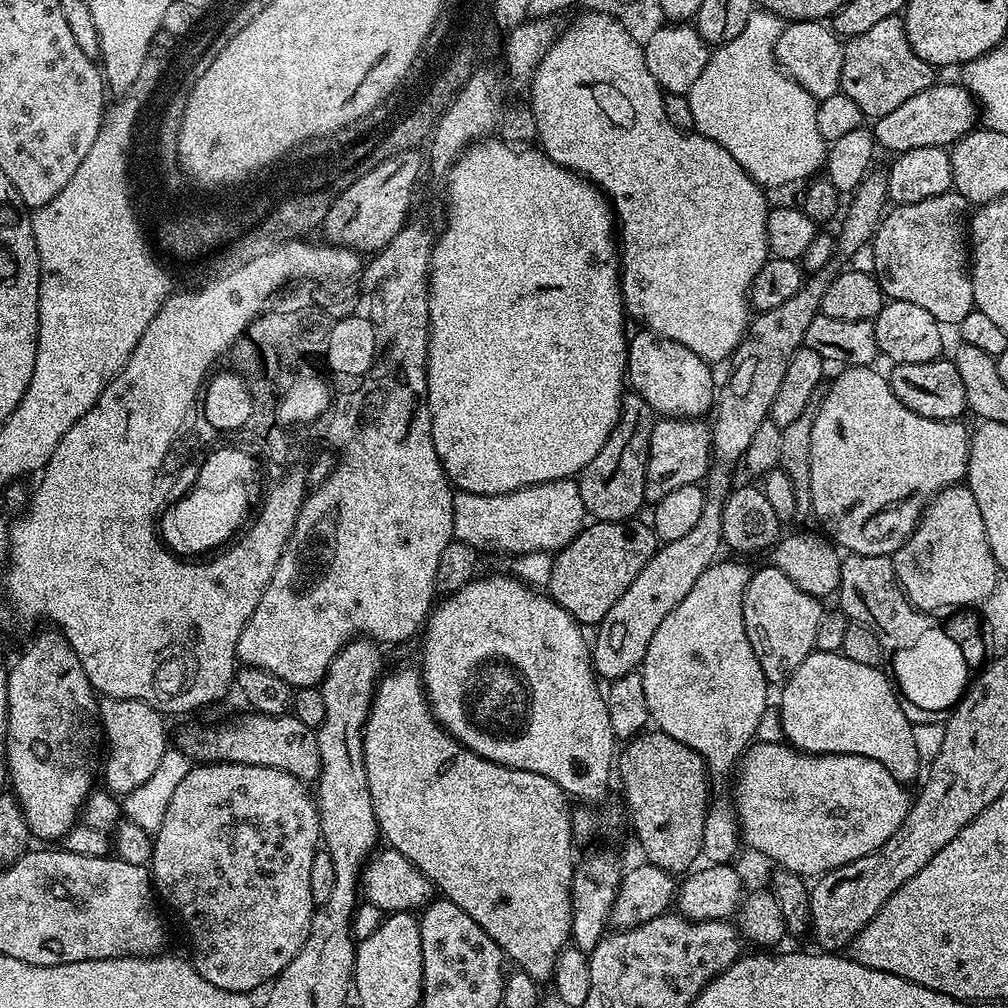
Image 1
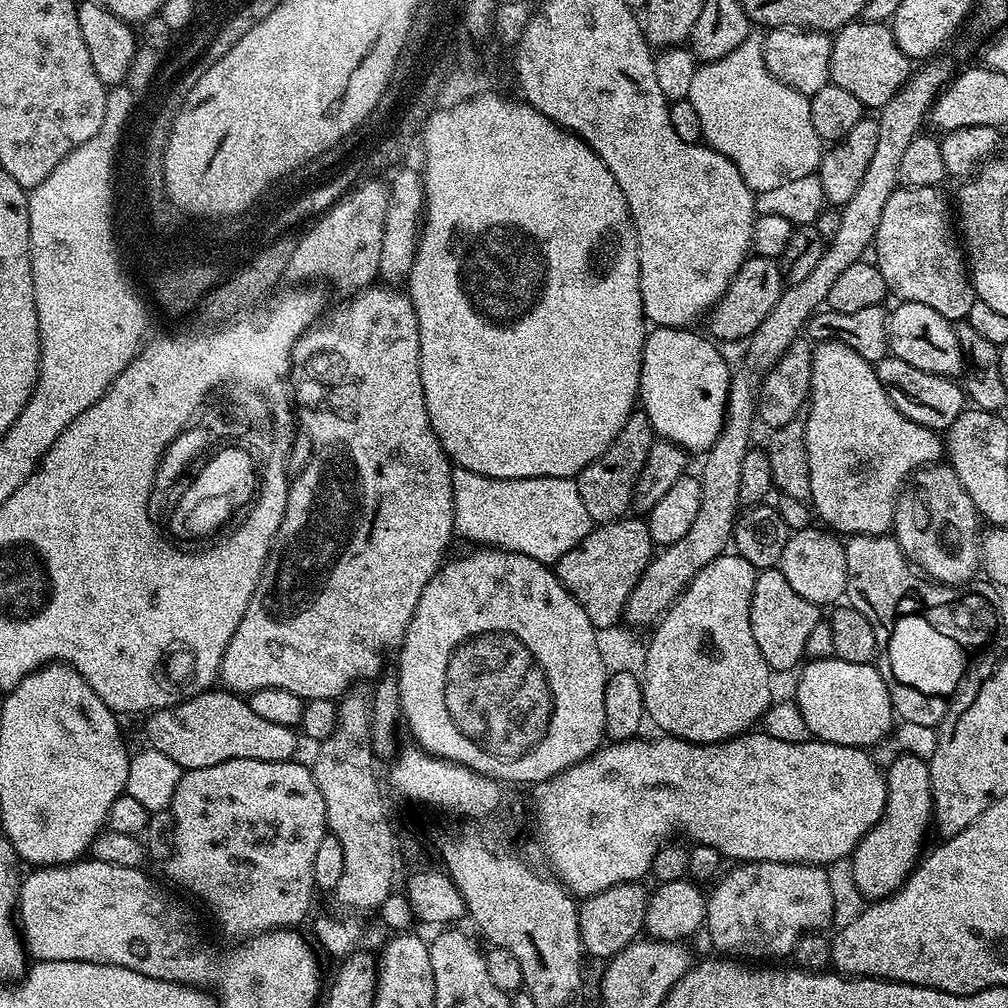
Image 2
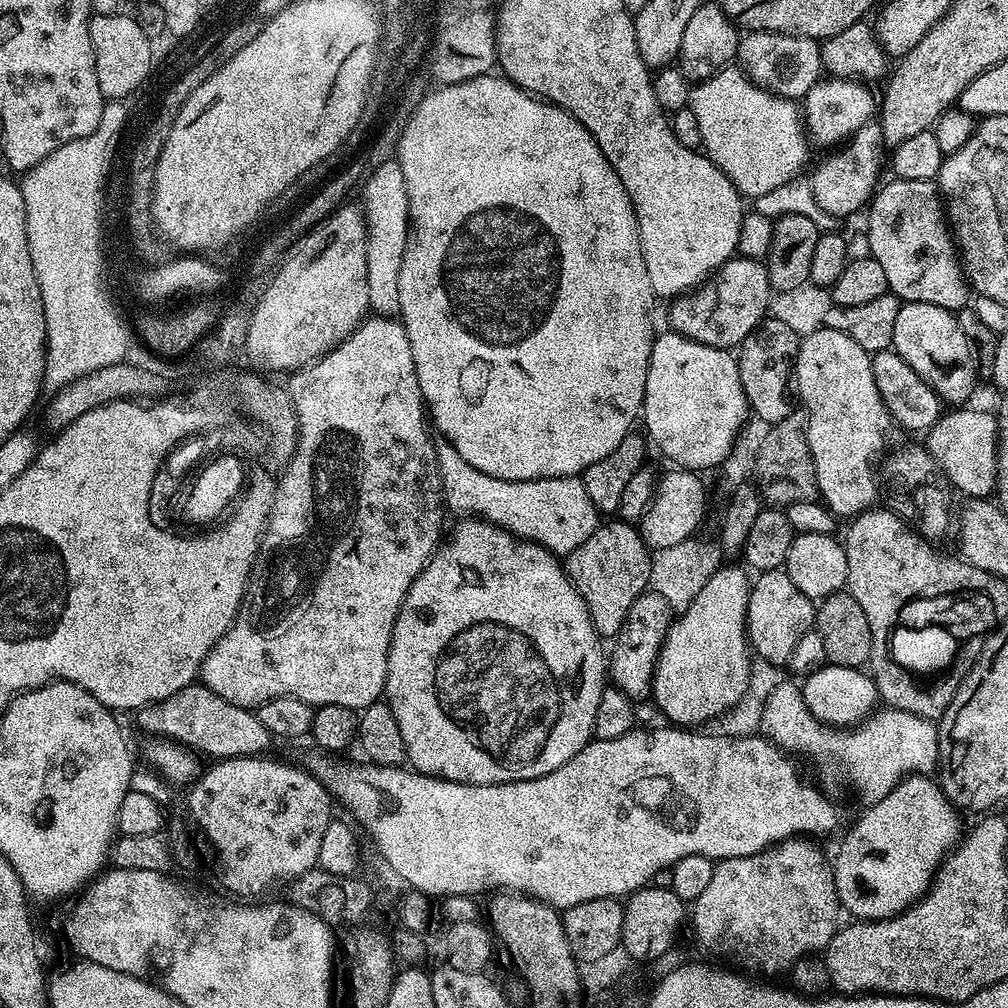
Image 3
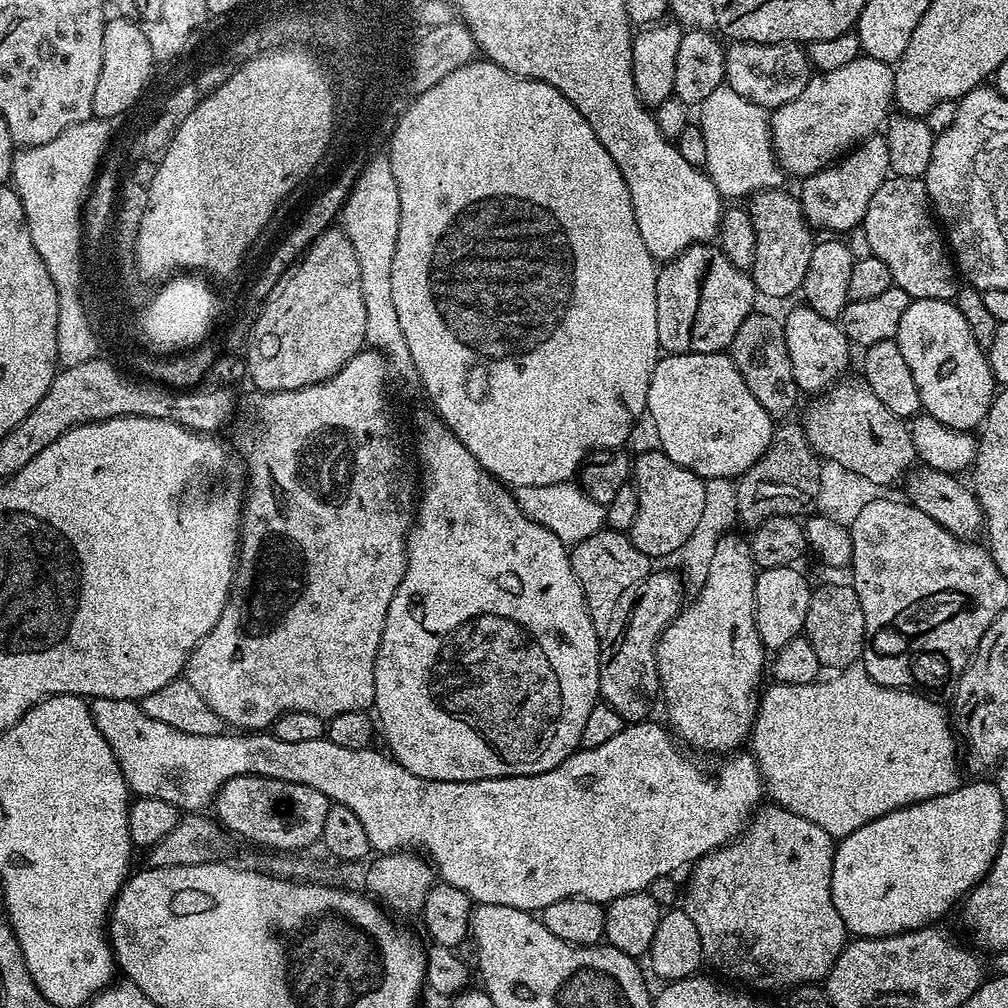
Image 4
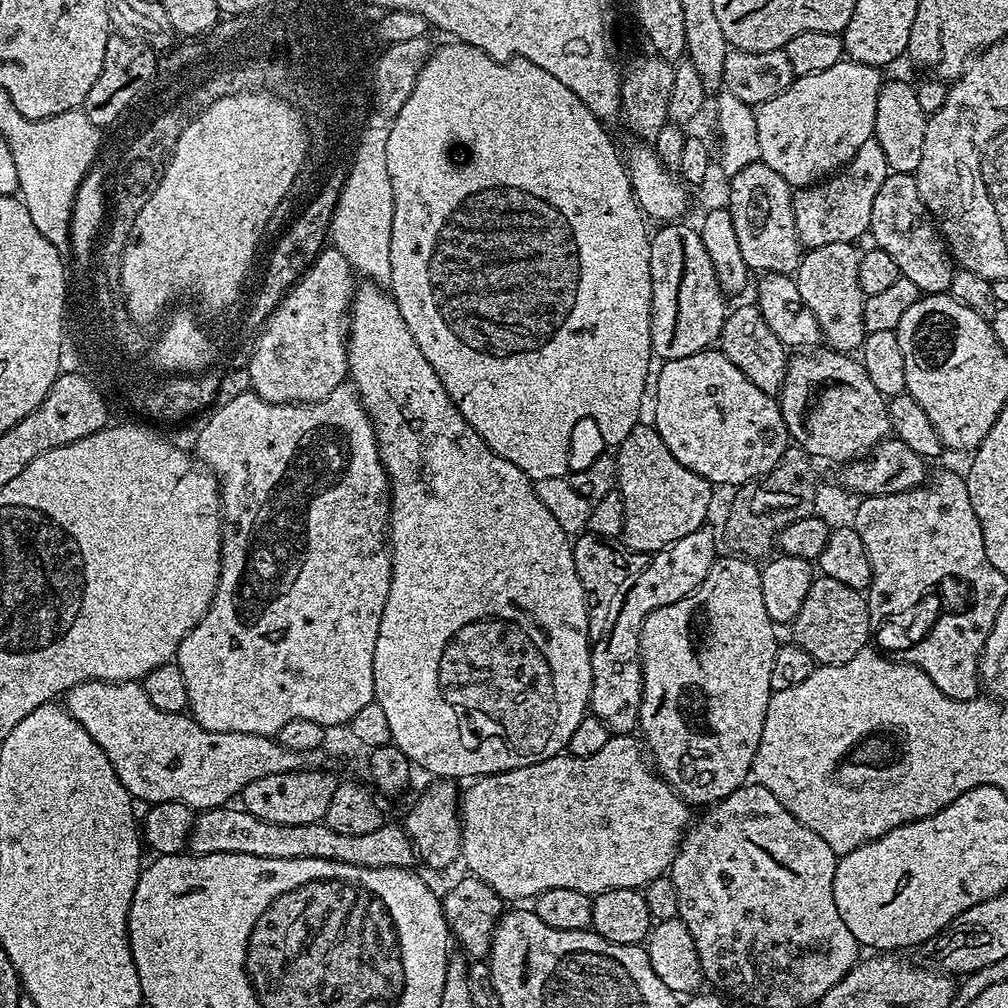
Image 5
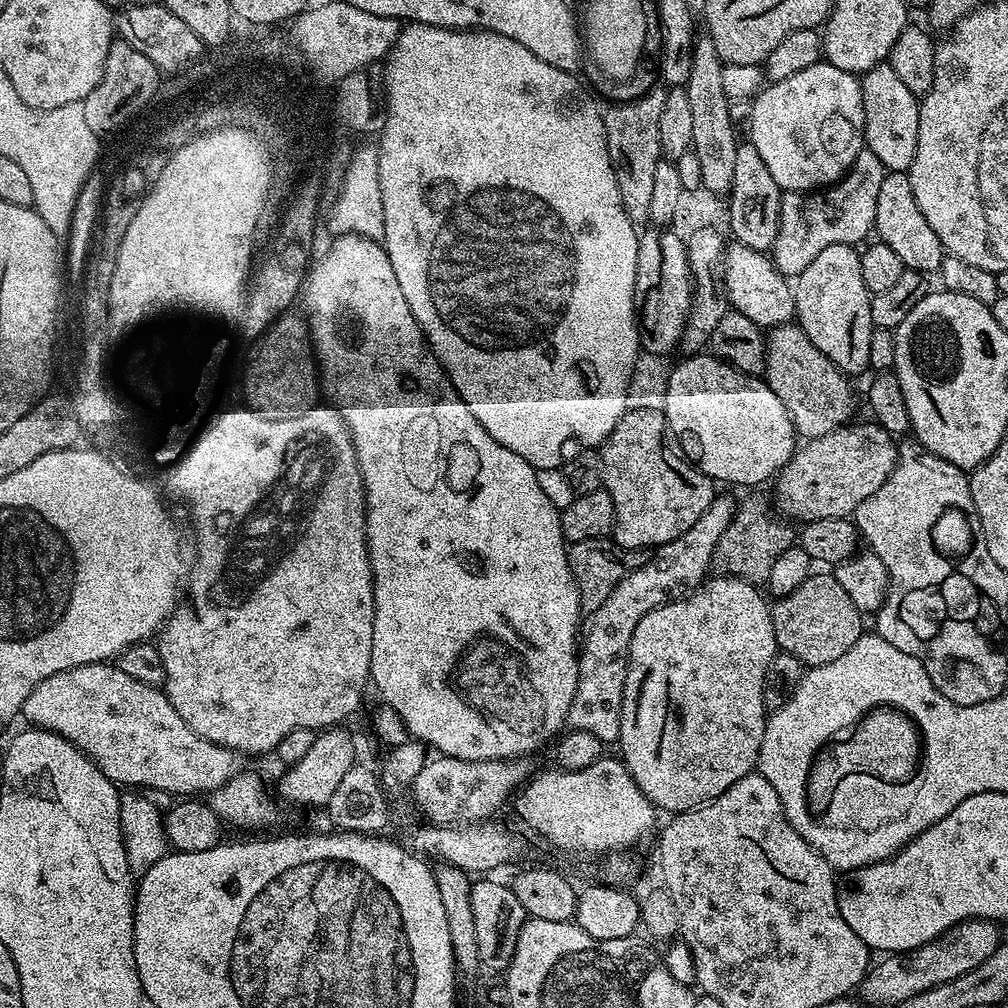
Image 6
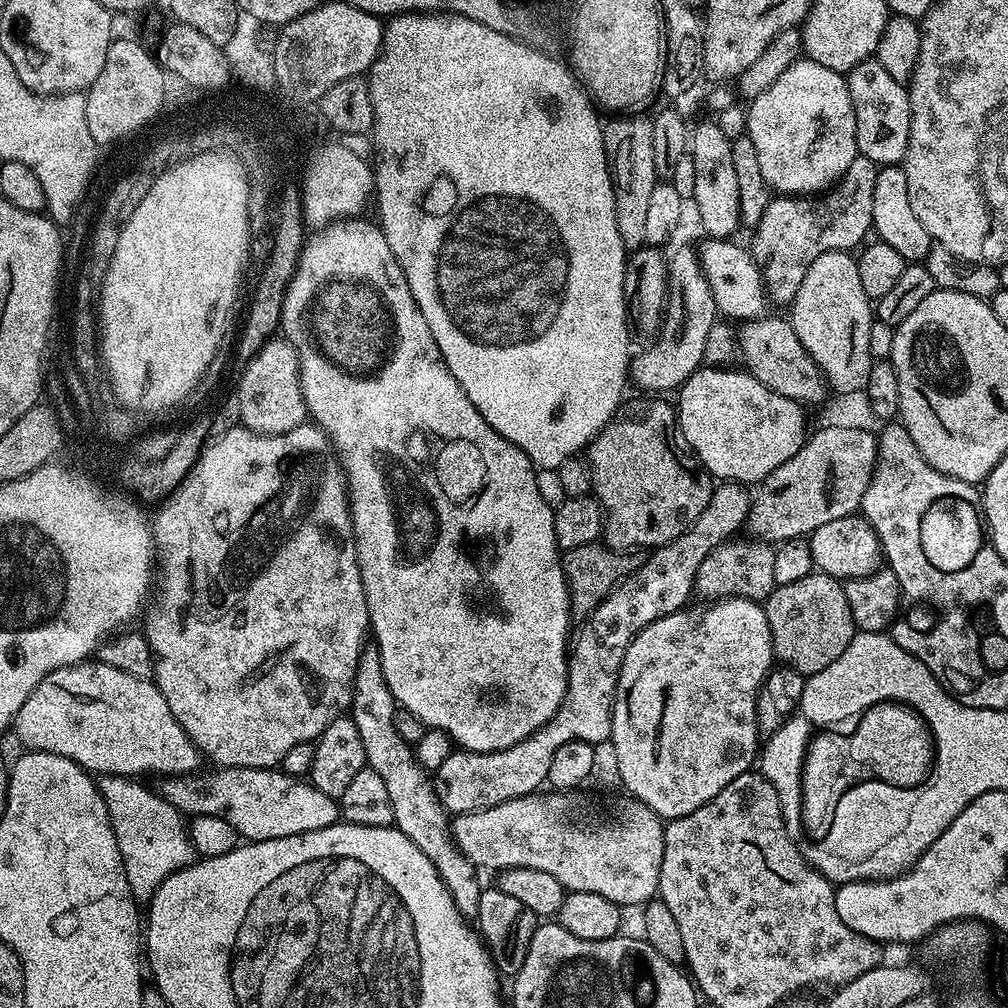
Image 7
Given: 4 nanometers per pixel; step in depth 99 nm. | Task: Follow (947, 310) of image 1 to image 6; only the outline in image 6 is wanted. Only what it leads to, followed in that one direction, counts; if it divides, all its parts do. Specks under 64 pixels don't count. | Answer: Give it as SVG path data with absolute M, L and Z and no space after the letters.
M888 172L882 178L882 186L878 190L878 206L874 232L879 243L890 246L898 258L902 258L905 269L909 272L936 274L946 255L938 234L926 222L922 210L918 210L918 202L914 202L914 190L910 186L907 172Z

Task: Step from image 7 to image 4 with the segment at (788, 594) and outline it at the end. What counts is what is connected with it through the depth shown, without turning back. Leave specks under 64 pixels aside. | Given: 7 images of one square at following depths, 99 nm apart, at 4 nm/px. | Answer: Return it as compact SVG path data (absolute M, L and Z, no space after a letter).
M851 583L824 584L817 587L810 598L810 610L806 610L806 622L803 635L807 636L810 646L818 653L818 662L828 670L843 670L851 668L865 655L866 637L864 634L864 615L862 602L858 602L858 594L853 590Z

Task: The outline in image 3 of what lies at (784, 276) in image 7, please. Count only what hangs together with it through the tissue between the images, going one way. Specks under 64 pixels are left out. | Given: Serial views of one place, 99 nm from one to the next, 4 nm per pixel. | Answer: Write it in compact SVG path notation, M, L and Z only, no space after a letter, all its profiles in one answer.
M873 122L866 126L862 126L852 137L850 137L844 147L836 150L841 150L841 152L836 152L833 156L826 157L816 169L810 172L814 199L818 202L818 206L826 213L841 218L847 218L847 216L854 215L860 207L861 211L861 209L871 201L878 185L881 183L882 177L880 177L880 167L882 167L883 164L885 167L886 164L886 145L884 142L884 135L882 134L882 125L878 122Z

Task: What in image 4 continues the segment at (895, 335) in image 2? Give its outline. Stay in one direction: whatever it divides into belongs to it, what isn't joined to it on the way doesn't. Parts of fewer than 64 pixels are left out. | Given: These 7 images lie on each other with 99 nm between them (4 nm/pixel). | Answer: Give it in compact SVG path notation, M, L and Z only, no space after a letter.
M913 300L906 314L902 314L902 323L898 325L895 341L902 350L902 358L906 358L906 366L910 366L910 374L914 374L921 409L954 430L972 432L979 429L990 410L998 385L988 365L985 349L980 347L974 334L970 334L970 326L966 318L962 318L955 303L950 300Z

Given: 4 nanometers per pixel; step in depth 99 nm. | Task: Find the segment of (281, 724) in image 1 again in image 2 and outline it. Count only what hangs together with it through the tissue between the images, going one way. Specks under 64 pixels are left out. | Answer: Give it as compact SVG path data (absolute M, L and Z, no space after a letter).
M227 690L199 692L189 700L175 704L172 708L158 708L147 717L144 732L153 749L172 758L183 770L218 766L218 762L246 758L278 762L293 759L296 752L296 728L277 726L266 722L259 714L250 710L243 695Z

